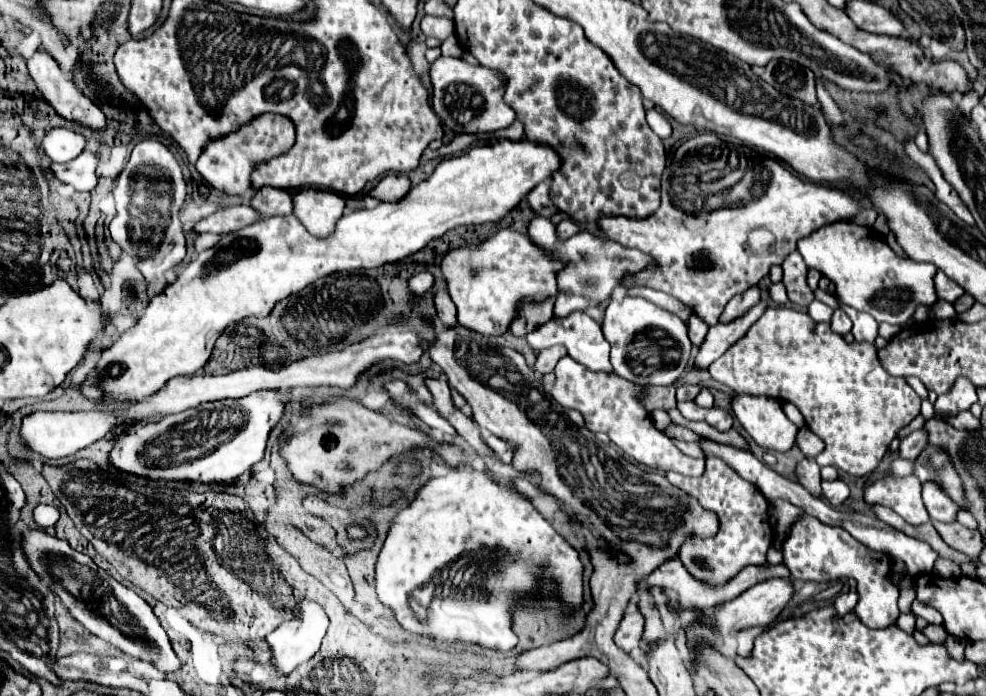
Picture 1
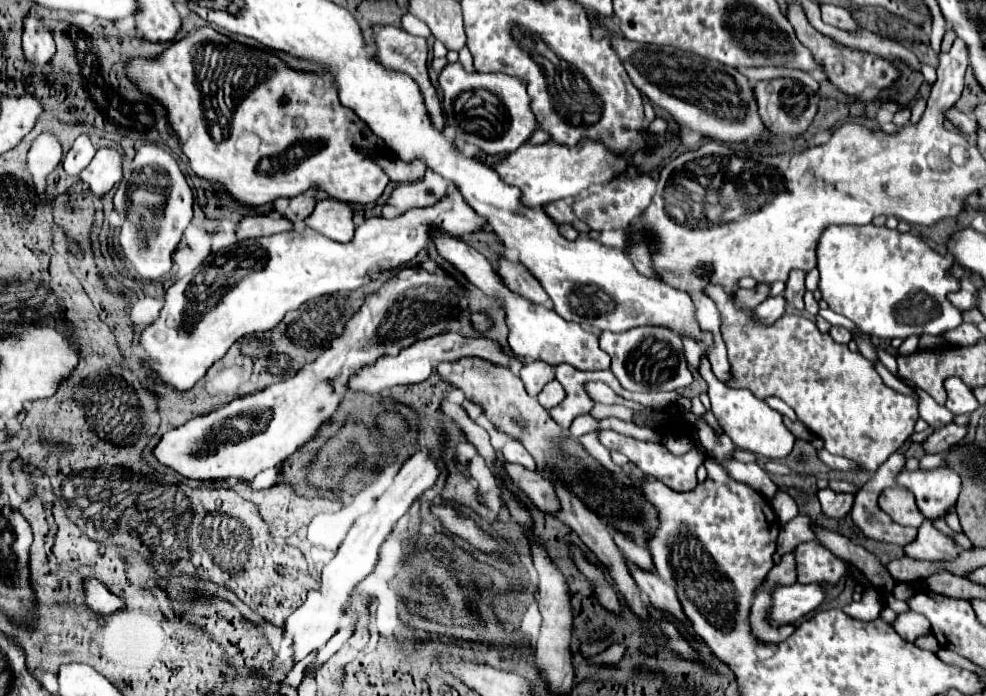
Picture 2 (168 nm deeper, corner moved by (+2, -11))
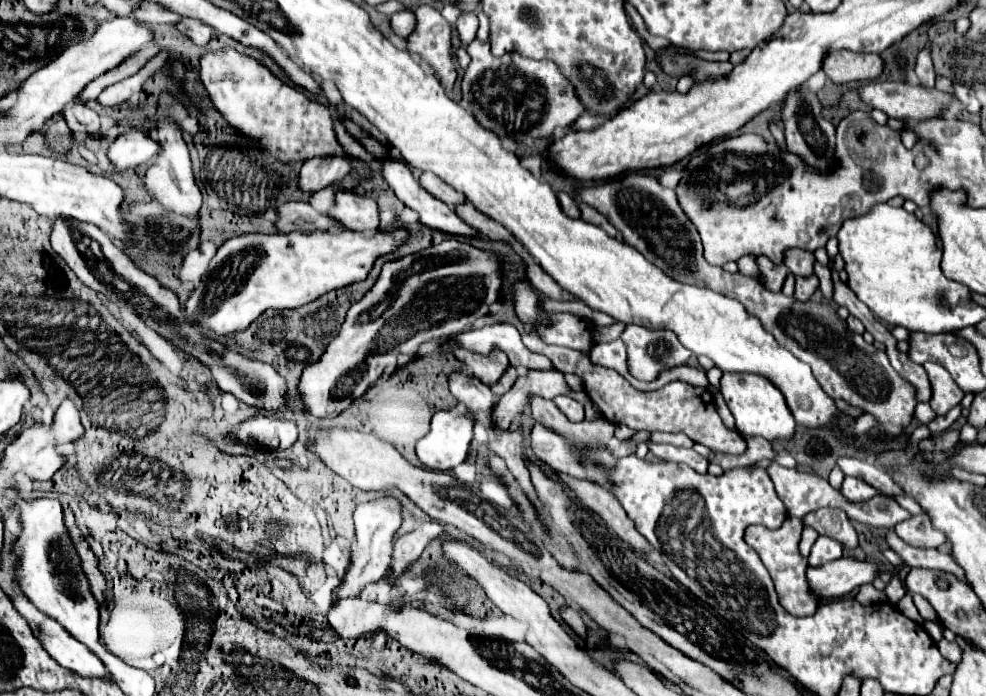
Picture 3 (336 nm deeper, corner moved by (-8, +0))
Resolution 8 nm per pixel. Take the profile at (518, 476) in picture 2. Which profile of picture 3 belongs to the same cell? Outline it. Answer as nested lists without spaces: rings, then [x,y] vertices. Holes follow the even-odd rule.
[[[559,473],[559,477],[575,493],[575,497],[581,499],[579,503],[583,507],[597,513],[619,539],[627,541],[637,553],[643,553],[643,547],[647,547],[649,543],[637,533],[631,519],[627,517],[623,507],[617,503],[617,499],[607,491],[607,487],[579,481],[579,479],[573,479],[569,475],[561,475],[561,473]]]

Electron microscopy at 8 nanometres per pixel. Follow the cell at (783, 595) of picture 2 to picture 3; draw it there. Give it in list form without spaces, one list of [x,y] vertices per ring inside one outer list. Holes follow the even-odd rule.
[[[841,557],[837,561],[825,563],[823,567],[809,567],[807,579],[809,587],[821,599],[843,597],[853,589],[873,583],[881,567],[875,561],[859,561],[853,557]]]

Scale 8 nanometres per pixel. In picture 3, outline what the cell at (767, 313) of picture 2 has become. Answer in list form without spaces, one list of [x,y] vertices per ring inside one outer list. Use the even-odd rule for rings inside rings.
[[[809,275],[809,277],[795,277],[795,299],[799,301],[807,301],[819,287],[819,279],[817,275]]]

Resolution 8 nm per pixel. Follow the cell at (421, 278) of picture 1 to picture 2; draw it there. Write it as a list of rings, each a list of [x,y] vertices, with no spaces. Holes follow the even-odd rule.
[[[423,268],[401,270],[397,276],[389,278],[381,286],[379,292],[367,296],[361,310],[347,322],[345,334],[335,338],[331,342],[331,348],[325,350],[313,364],[303,366],[293,378],[289,378],[285,382],[273,384],[257,394],[247,394],[247,396],[235,398],[227,406],[221,406],[209,414],[197,416],[197,418],[185,422],[183,426],[165,432],[151,454],[155,456],[155,460],[161,466],[175,470],[177,474],[181,474],[183,478],[189,478],[189,480],[201,480],[201,482],[207,482],[207,480],[219,482],[219,480],[227,480],[227,478],[235,478],[241,482],[253,480],[255,474],[283,462],[287,456],[291,456],[299,446],[303,446],[317,432],[321,422],[327,420],[335,412],[337,404],[347,394],[345,382],[357,368],[373,362],[379,356],[397,354],[401,348],[417,342],[423,336],[423,332],[427,332],[427,338],[445,332],[445,328],[453,316],[451,298],[459,288],[461,288],[461,284],[455,278],[433,276],[433,274],[425,272]]]

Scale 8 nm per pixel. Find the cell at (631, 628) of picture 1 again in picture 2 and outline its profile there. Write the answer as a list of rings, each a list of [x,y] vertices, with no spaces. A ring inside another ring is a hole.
[[[613,644],[609,646],[605,652],[597,654],[591,658],[591,664],[599,664],[599,666],[617,666],[623,660],[625,654],[625,644]]]

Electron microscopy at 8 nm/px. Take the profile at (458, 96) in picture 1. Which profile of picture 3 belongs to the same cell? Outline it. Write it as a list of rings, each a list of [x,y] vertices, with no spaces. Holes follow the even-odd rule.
[[[473,39],[467,45],[467,51],[471,55],[471,65],[467,67],[461,83],[463,97],[471,103],[477,121],[499,137],[511,137],[517,141],[523,137],[551,137],[557,127],[569,129],[577,117],[587,111],[575,95],[575,87],[571,87],[559,71],[559,65],[547,59],[535,61],[519,53],[495,57],[491,53],[489,39]]]

